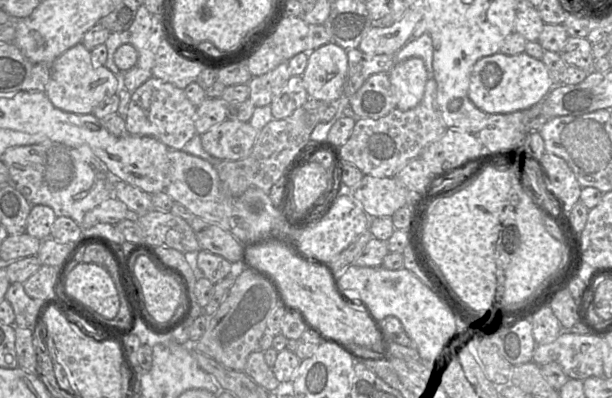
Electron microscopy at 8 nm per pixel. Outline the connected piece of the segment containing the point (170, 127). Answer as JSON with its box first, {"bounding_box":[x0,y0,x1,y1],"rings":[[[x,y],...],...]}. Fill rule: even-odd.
{"bounding_box":[125,77,196,150],"rings":[[[151,77],[132,95],[125,116],[129,135],[152,137],[172,150],[182,150],[196,135],[196,107],[186,97],[184,90]]]}

